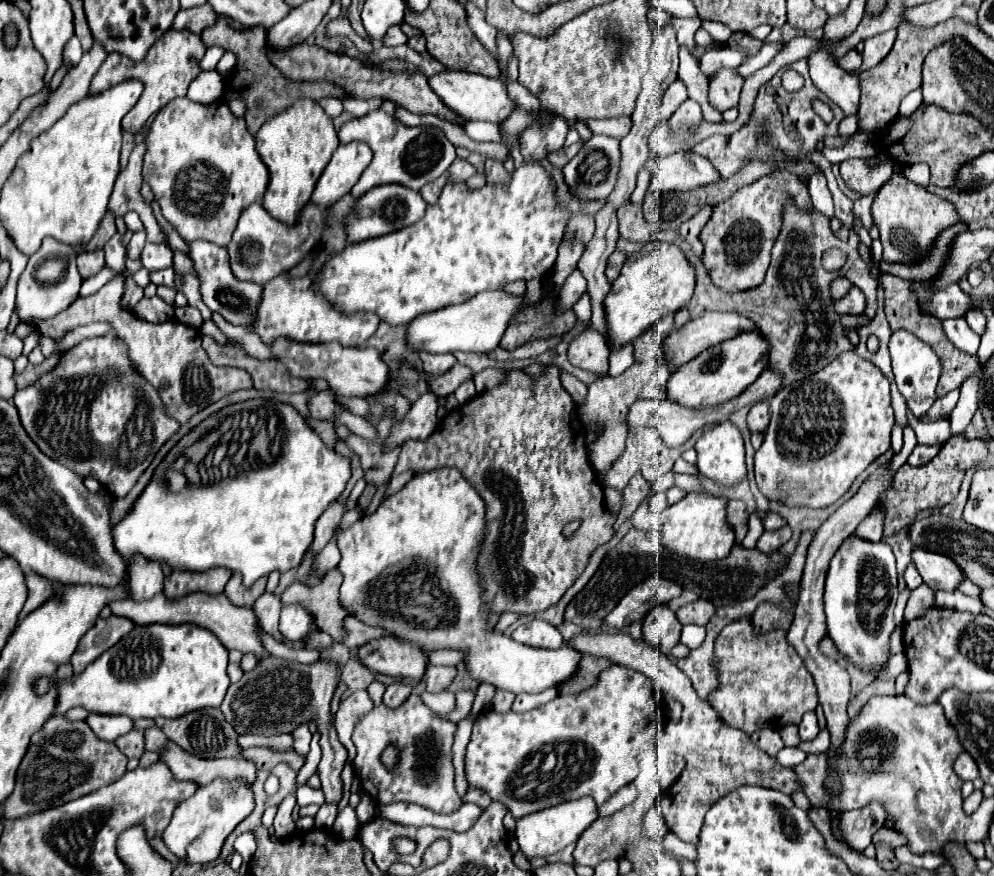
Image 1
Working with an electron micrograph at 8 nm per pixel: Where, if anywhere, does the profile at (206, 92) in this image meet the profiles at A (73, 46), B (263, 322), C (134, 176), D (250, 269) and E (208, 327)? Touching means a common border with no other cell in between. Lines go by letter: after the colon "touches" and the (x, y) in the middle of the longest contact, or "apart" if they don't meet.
A: apart
B: apart
C: apart
D: apart
E: apart

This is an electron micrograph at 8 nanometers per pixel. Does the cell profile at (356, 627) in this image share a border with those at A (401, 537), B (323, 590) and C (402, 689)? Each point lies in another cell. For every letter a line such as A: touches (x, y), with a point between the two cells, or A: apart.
A: touches (372, 626)
B: touches (343, 628)
C: apart

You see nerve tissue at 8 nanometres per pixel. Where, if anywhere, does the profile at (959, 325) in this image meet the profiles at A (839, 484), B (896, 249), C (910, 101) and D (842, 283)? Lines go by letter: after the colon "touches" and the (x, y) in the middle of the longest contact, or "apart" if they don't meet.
A: apart
B: apart
C: apart
D: apart

